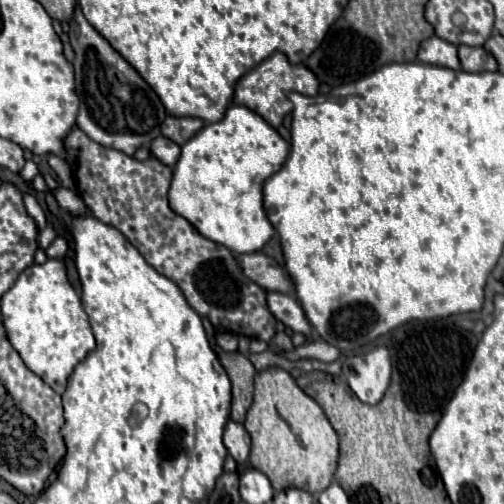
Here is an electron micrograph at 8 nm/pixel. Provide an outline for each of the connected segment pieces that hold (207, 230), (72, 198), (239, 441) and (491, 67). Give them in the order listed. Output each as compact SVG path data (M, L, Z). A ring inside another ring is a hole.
M230 105L218 123L208 123L198 135L182 145L170 183L170 207L176 215L190 219L190 223L194 223L210 241L222 243L234 253L260 251L274 235L274 227L262 207L262 183L286 161L288 151L290 145L258 113L242 105Z
M60 185L60 187L54 189L52 193L54 193L58 205L60 205L66 213L70 213L70 215L84 215L84 213L86 213L86 205L82 203L82 199L80 199L80 195L78 195L76 191L70 191L70 189L66 189L66 187Z
M228 421L226 431L224 431L224 445L228 449L228 453L234 457L234 461L238 465L244 465L248 461L248 453L250 453L250 437L246 433L246 429L236 423L236 421Z
M458 47L458 59L462 65L462 71L496 71L494 57L484 51L482 47Z

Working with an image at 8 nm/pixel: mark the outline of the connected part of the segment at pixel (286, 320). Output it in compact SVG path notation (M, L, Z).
M266 291L266 305L278 321L282 321L286 327L294 329L296 333L308 335L312 331L302 307L298 305L298 301L294 297L288 297L288 295L276 293L276 291L270 291L270 293Z

